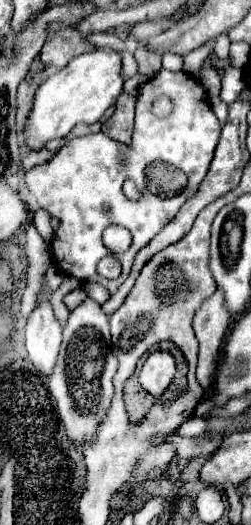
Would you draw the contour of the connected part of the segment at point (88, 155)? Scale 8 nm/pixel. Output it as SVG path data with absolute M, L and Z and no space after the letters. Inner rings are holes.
M160 71L150 81L146 81L138 93L136 101L136 123L132 143L124 145L108 135L90 133L84 137L74 137L64 145L48 163L26 171L26 187L32 193L36 205L46 209L52 217L60 221L60 227L52 241L54 263L70 277L82 283L100 283L108 293L116 293L126 281L136 253L146 247L154 235L158 235L164 223L170 223L178 209L192 197L206 171L212 163L212 155L220 137L220 121L212 113L202 85L188 73ZM172 95L174 111L166 119L158 119L150 107L156 97ZM132 159L132 161L122 161ZM134 179L142 197L138 201L128 201L122 183ZM108 225L124 225L132 231L132 245L128 251L118 253L122 261L122 275L114 281L104 279L96 273L96 265L102 257L112 255L102 243L102 231Z

